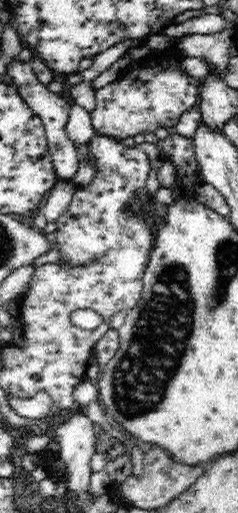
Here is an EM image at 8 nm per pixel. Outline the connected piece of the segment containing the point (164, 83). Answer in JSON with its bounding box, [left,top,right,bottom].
[91,50,201,140]

